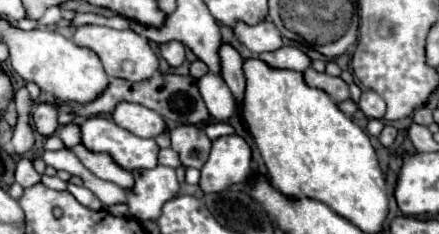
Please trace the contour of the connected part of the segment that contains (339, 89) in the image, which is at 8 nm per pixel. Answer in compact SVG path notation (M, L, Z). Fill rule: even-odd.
M308 67L304 71L304 79L306 79L306 83L310 87L318 87L318 89L326 91L336 103L342 103L342 101L346 101L350 97L348 85L340 77L332 77L328 73L318 73L312 67Z

